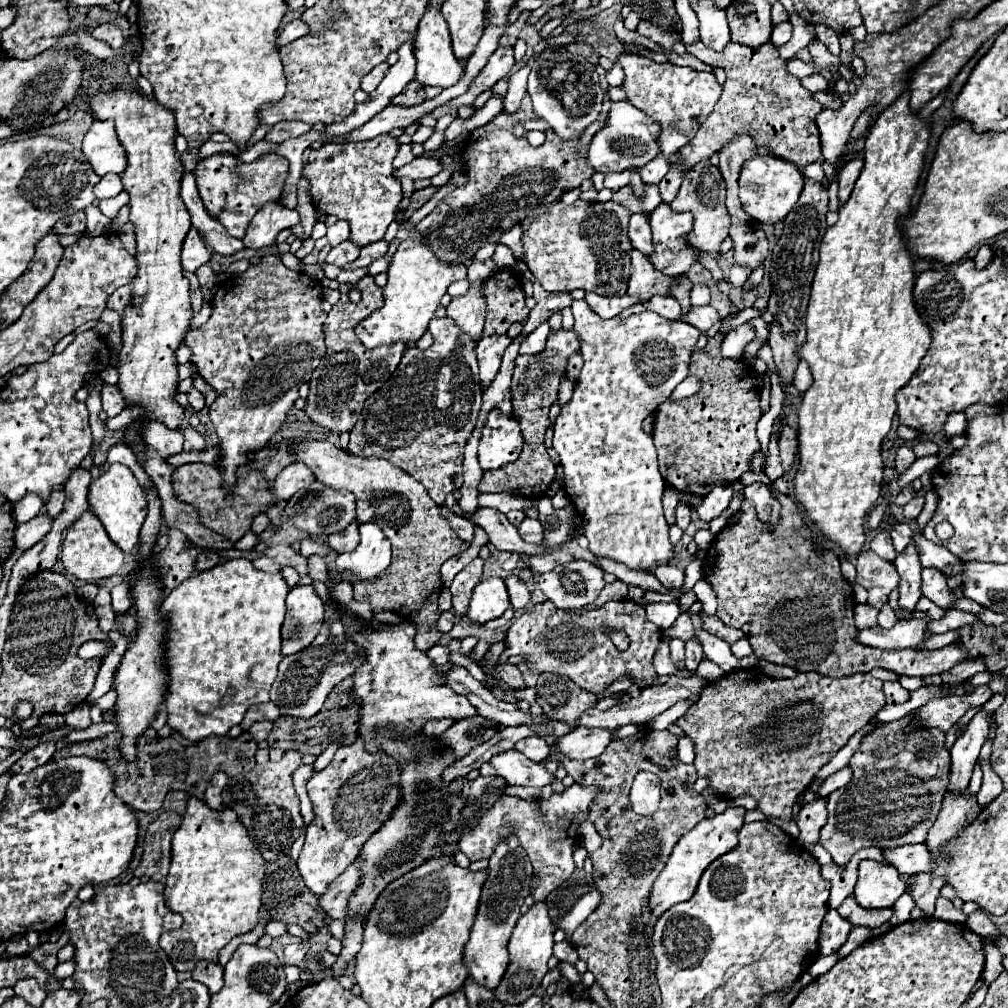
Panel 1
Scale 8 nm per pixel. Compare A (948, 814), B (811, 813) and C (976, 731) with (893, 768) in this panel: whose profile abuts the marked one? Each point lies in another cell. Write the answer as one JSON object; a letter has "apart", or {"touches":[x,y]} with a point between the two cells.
{"A":{"touches":[936,817]},"B":{"touches":[827,819]},"C":{"touches":[949,771]}}

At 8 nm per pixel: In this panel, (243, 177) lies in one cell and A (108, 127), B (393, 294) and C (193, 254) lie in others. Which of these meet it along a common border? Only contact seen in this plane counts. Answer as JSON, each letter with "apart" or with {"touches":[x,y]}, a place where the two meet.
{"A":"apart","B":"apart","C":"apart"}

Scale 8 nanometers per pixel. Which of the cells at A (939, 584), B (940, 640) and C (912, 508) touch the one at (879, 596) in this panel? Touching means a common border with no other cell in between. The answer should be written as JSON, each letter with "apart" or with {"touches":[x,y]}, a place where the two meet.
{"A":"apart","B":"apart","C":"apart"}

